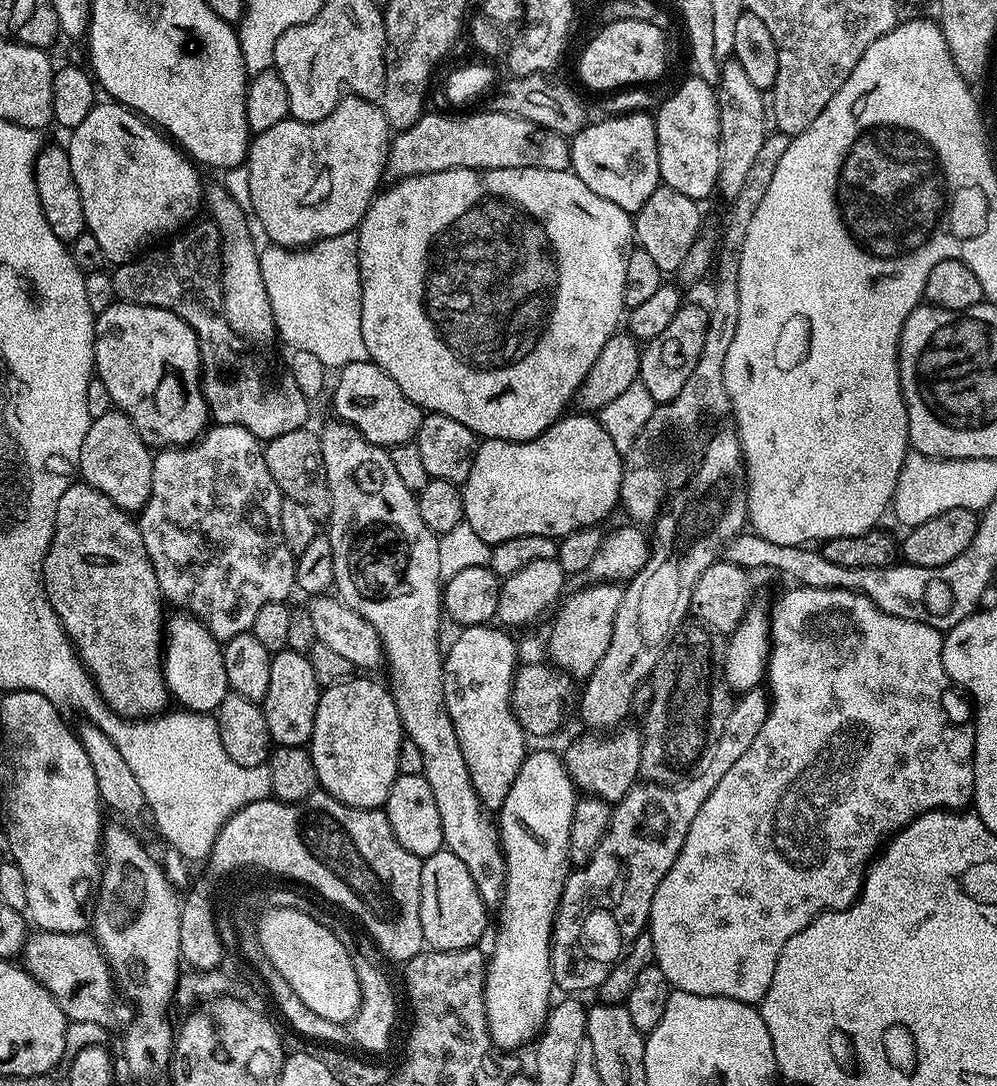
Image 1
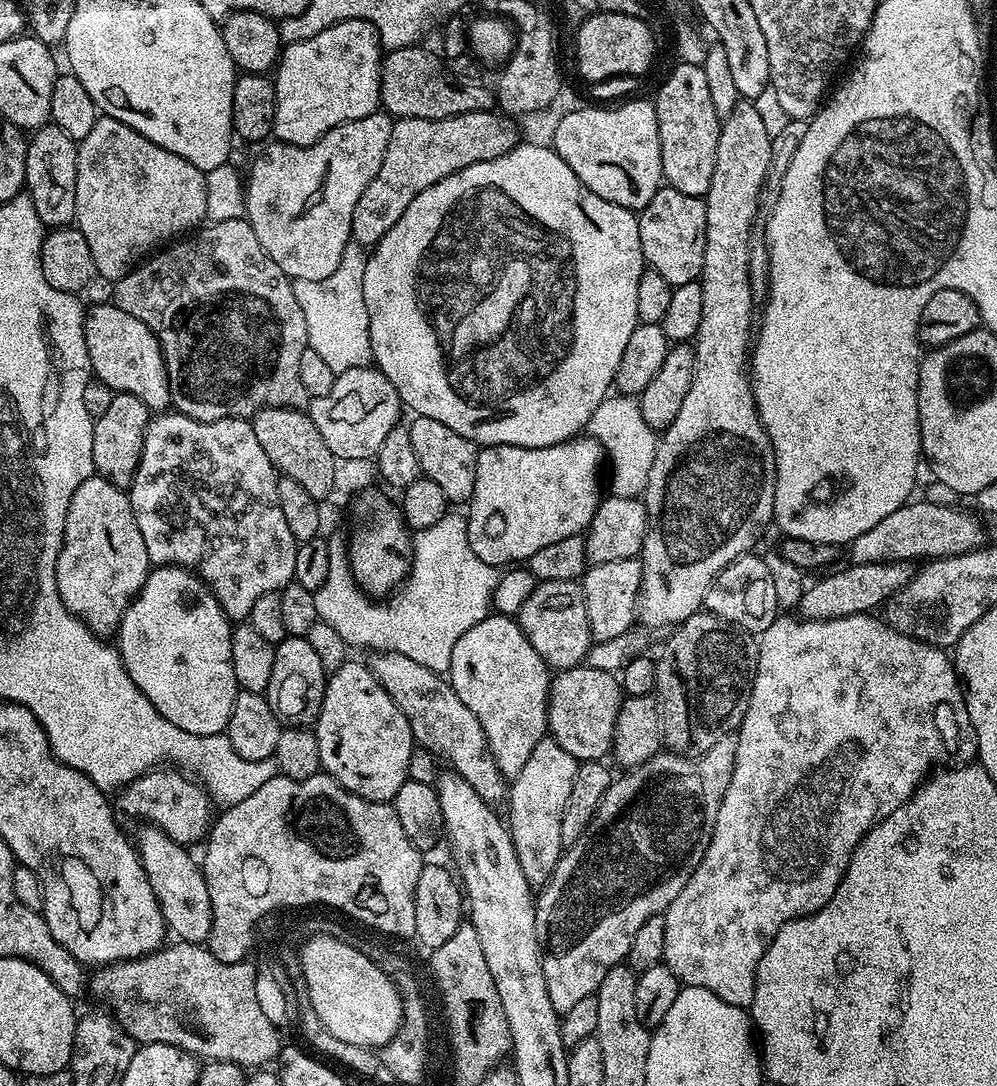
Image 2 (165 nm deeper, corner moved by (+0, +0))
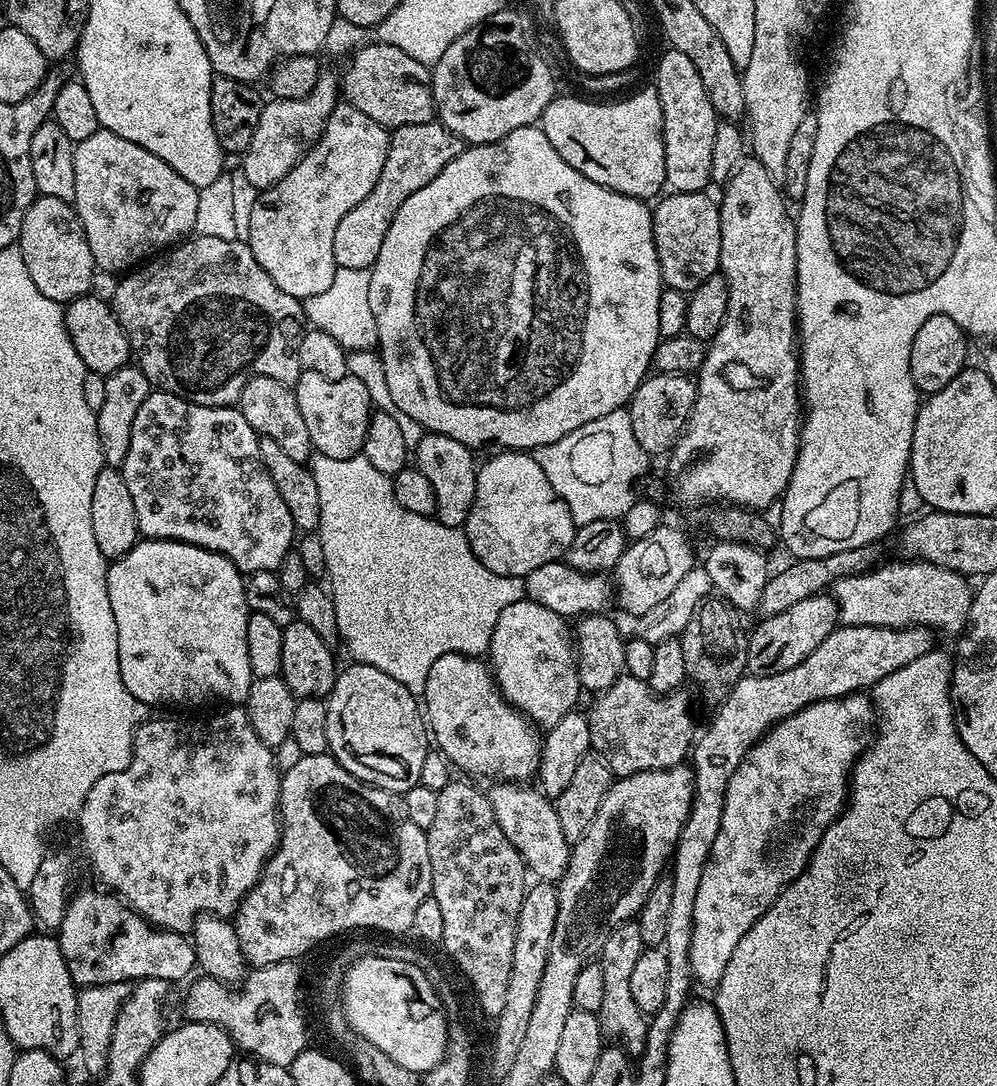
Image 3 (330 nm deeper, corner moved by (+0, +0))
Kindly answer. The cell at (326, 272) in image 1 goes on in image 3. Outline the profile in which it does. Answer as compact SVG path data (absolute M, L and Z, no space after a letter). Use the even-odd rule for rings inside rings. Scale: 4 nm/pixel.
M337 268L334 282L322 294L314 294L303 301L307 323L315 331L325 332L334 338L348 352L367 352L378 344L378 326L374 322L374 310L370 310L370 278L369 269L346 270Z

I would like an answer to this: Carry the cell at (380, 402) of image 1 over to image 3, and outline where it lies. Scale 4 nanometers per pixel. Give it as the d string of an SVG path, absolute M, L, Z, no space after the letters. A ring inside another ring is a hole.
M301 371L294 391L298 410L302 410L302 419L306 422L306 430L310 430L312 447L319 455L339 460L361 455L368 423L374 411L368 387L362 381L349 375L331 380L322 378L322 374Z

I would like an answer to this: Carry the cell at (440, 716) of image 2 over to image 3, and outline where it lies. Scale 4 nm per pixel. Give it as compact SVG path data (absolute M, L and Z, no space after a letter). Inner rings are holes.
M496 782L486 795L494 810L494 818L514 850L525 862L527 871L532 872L544 882L556 882L564 875L568 864L570 845L562 834L562 825L558 823L556 805L535 787L520 782Z

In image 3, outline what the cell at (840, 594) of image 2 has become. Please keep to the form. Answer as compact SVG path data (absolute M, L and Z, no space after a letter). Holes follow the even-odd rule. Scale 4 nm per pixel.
M817 594L794 602L782 614L765 616L748 642L748 672L753 676L777 676L798 666L838 627L838 609L831 595Z

